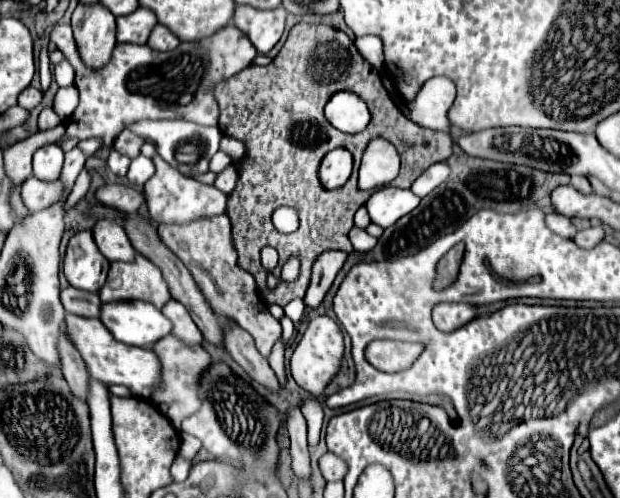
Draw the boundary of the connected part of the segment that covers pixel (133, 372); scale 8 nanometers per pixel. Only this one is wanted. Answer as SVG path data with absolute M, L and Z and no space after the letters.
M67 315L67 333L75 347L79 349L83 361L87 363L87 369L91 377L107 383L107 385L123 385L129 387L129 391L135 397L151 397L151 393L161 387L161 361L153 353L153 349L141 349L141 347L129 347L121 341L115 341L115 337L109 333L109 329L99 319L87 319L77 315Z

